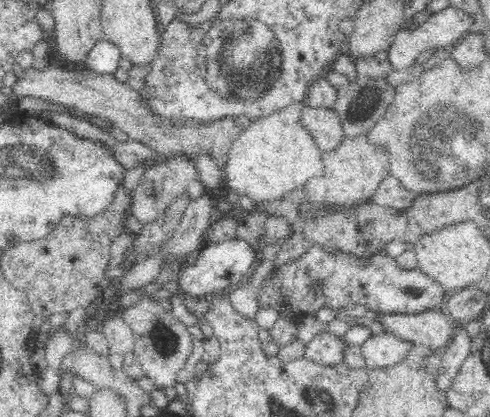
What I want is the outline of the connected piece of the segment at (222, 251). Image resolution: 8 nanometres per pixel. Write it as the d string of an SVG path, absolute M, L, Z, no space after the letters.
M238 237L216 243L203 245L193 259L187 263L179 274L179 287L182 291L194 297L208 297L220 295L222 289L238 282L248 274L248 270L256 262L254 246Z

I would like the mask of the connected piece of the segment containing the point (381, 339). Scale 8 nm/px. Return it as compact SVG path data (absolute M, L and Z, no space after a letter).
M384 331L378 335L371 334L360 344L360 354L364 358L366 368L370 370L389 367L390 364L398 362L406 350L408 350L406 342Z

